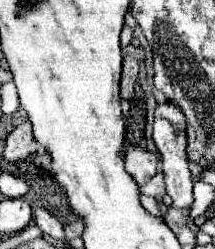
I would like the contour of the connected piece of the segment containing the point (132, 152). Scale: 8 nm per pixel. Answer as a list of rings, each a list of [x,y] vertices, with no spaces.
[[[126,146],[126,170],[142,186],[158,172],[158,156],[140,146]]]

